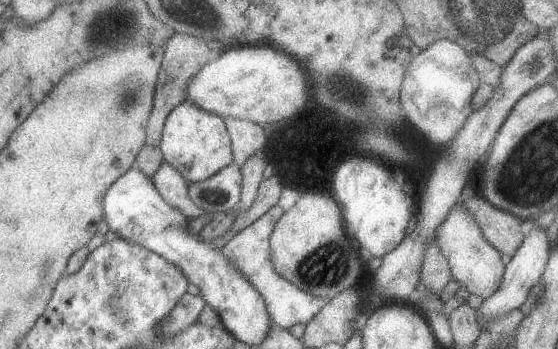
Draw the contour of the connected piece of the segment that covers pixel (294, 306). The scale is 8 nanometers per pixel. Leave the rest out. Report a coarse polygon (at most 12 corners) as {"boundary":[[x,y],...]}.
{"boundary":[[276,205],[223,251],[289,329],[330,302],[278,272],[272,235],[286,210]]}

